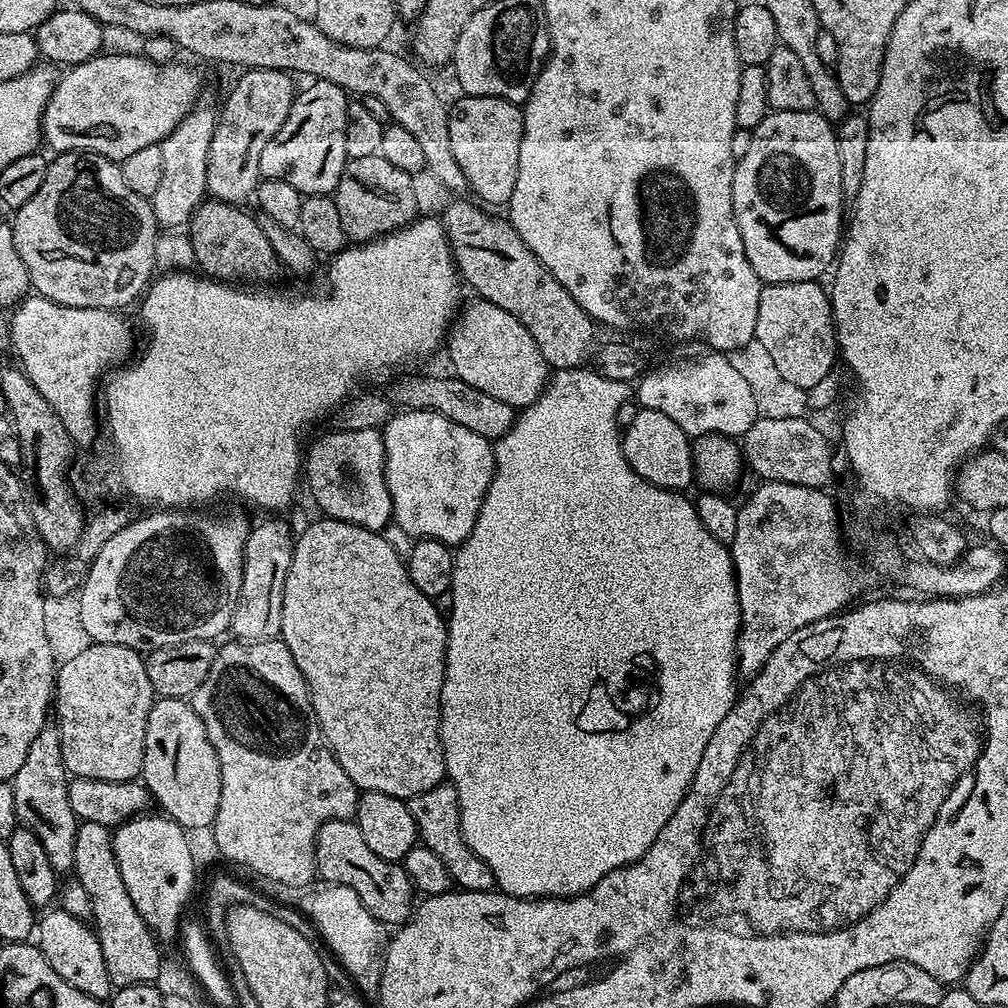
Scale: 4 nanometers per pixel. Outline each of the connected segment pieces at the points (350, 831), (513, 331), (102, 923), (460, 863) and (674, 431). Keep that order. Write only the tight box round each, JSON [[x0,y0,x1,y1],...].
[[316,820,414,926],[446,300,550,410],[74,822,162,988],[407,782,496,892],[622,407,694,490]]

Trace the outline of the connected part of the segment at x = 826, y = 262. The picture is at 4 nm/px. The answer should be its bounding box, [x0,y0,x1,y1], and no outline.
[732,110,846,285]

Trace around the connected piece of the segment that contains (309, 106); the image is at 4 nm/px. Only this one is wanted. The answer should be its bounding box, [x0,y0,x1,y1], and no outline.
[260,80,349,196]

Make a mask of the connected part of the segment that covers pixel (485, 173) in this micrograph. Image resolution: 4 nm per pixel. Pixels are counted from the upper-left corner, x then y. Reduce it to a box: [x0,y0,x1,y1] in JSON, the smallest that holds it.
[448,94,524,205]

